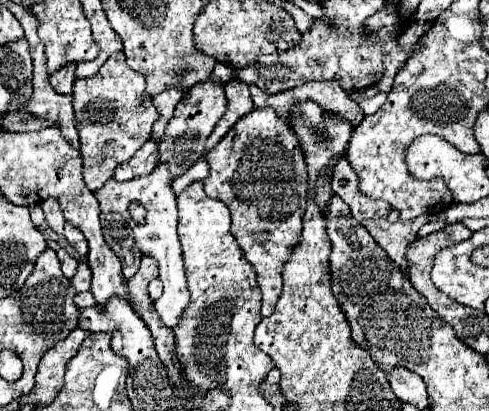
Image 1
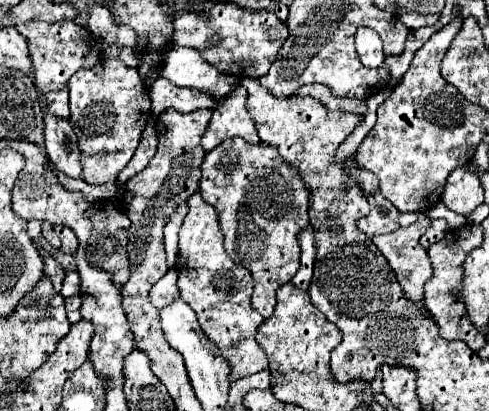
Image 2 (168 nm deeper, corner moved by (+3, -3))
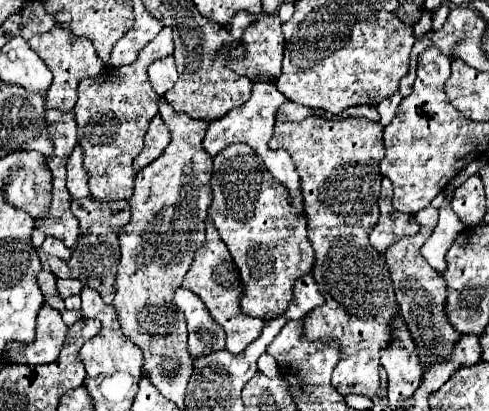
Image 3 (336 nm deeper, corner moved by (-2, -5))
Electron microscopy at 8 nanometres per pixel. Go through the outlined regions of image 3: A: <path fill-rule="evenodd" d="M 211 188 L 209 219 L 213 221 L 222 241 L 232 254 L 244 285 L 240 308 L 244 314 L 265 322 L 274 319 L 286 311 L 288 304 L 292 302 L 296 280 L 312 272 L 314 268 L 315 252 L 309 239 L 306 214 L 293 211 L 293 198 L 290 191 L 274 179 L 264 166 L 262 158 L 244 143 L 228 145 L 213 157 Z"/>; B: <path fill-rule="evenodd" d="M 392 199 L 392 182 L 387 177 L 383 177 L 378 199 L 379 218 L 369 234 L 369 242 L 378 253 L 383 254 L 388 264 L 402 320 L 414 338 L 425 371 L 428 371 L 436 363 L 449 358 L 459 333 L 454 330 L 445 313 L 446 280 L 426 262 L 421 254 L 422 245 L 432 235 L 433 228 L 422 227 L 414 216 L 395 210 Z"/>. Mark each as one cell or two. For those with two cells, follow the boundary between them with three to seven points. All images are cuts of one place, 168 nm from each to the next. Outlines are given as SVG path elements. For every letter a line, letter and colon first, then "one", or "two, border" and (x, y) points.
A: one
B: two, border (421, 226), (413, 234), (402, 236), (394, 241), (383, 254)

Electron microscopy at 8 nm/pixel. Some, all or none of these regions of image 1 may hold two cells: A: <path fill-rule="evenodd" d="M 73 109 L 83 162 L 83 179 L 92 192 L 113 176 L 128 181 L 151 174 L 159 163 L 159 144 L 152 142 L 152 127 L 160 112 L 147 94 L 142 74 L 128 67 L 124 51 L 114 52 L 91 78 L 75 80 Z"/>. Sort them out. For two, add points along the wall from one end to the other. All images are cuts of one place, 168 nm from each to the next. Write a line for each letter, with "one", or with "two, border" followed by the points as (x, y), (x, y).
A: two, border (150, 139), (127, 160), (120, 163), (113, 170), (113, 175)

